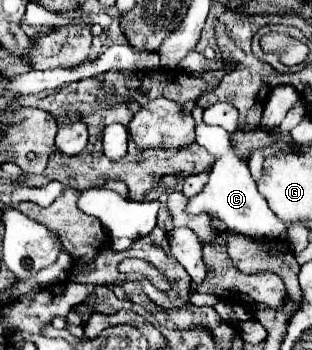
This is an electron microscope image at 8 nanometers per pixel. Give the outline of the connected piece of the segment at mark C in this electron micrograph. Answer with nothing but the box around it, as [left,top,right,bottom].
[187,123,287,239]

